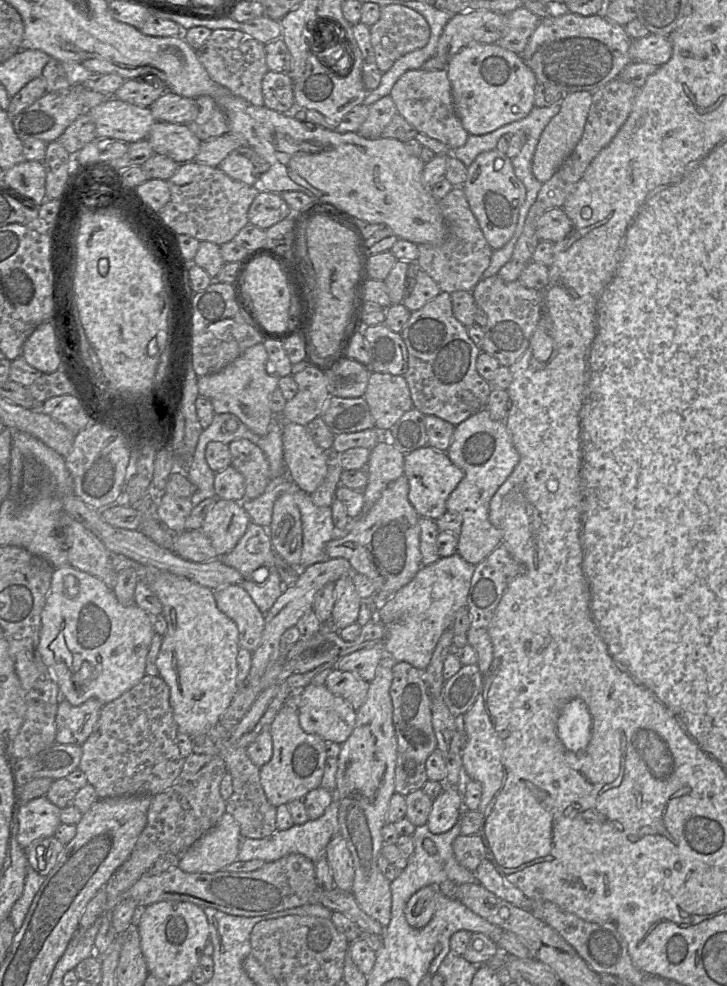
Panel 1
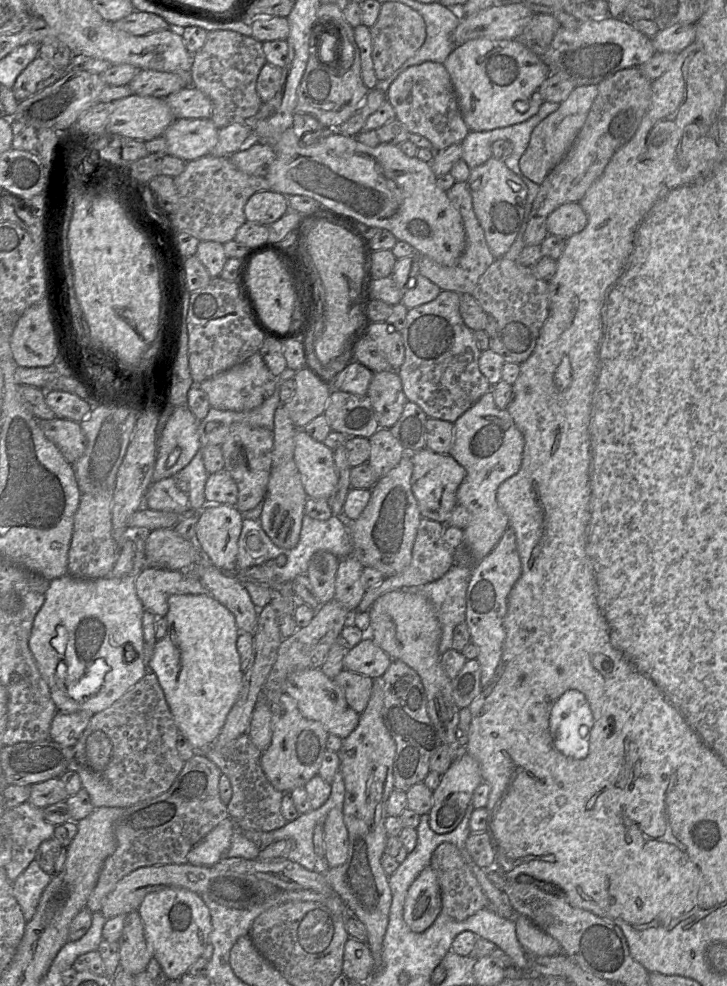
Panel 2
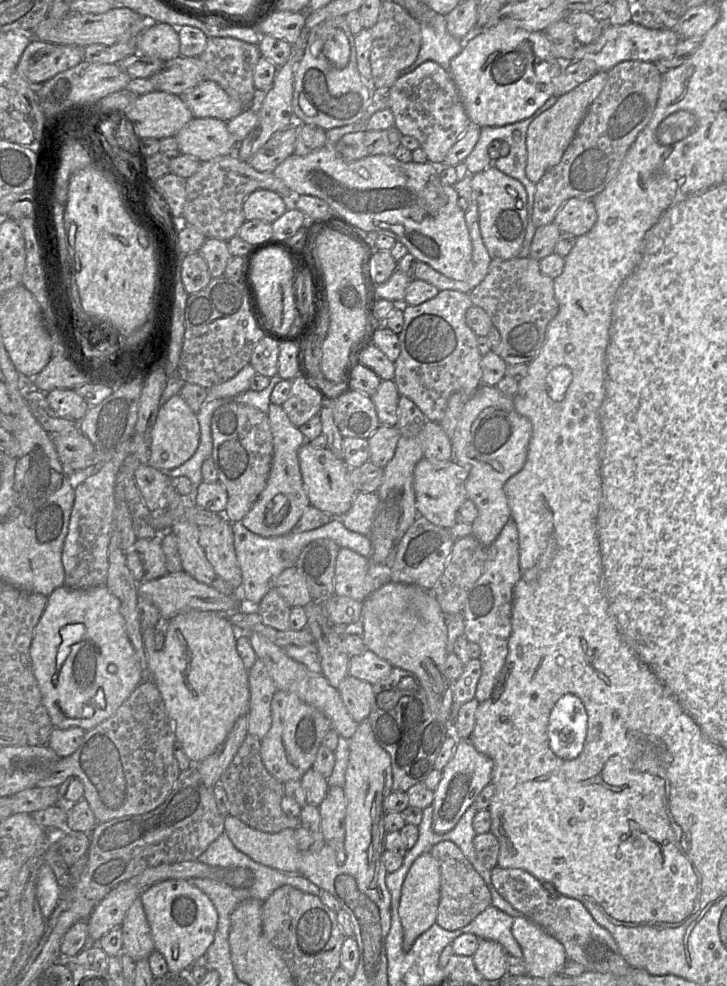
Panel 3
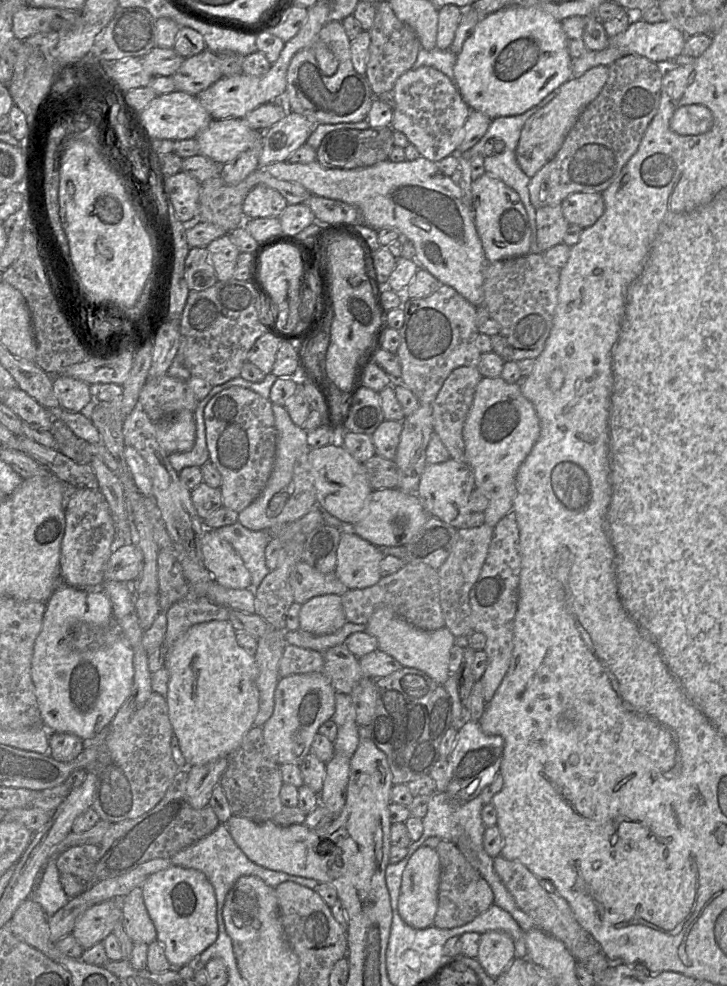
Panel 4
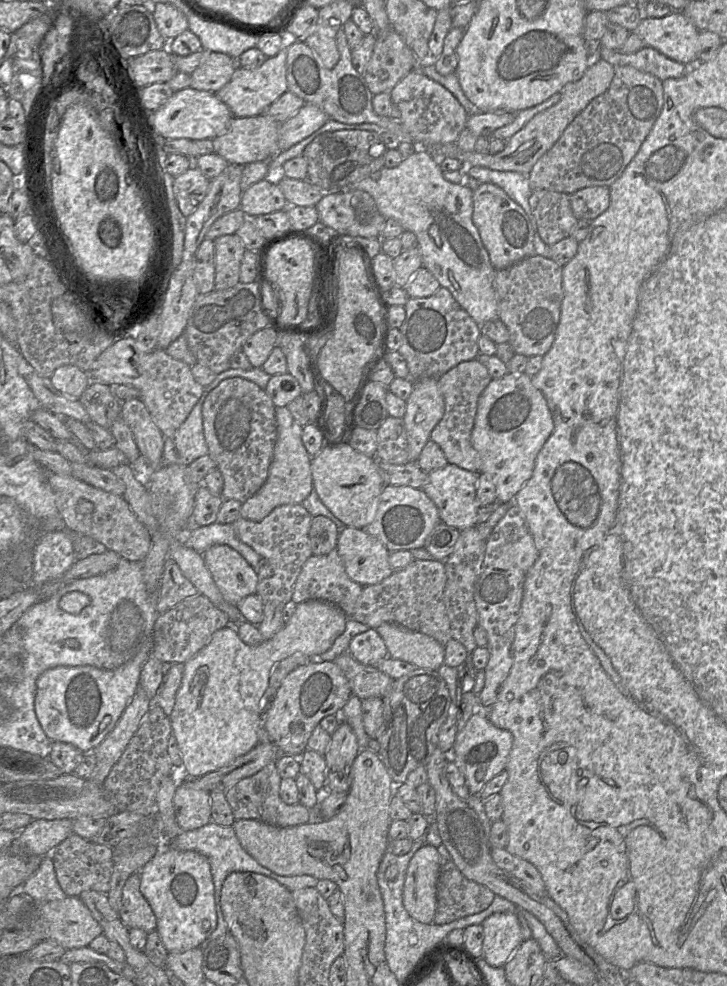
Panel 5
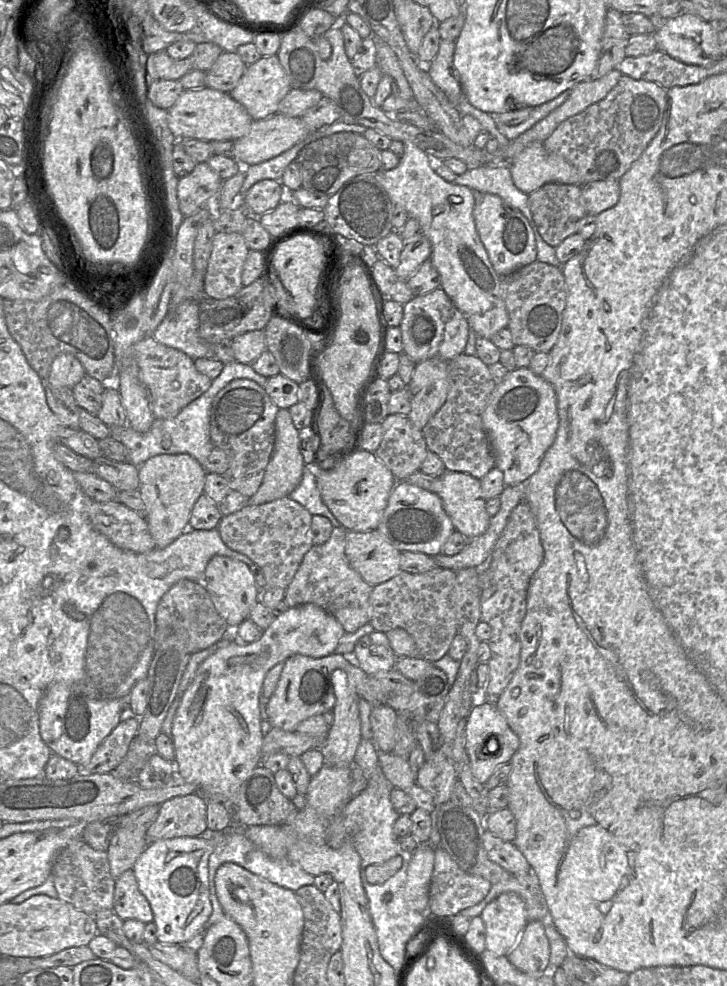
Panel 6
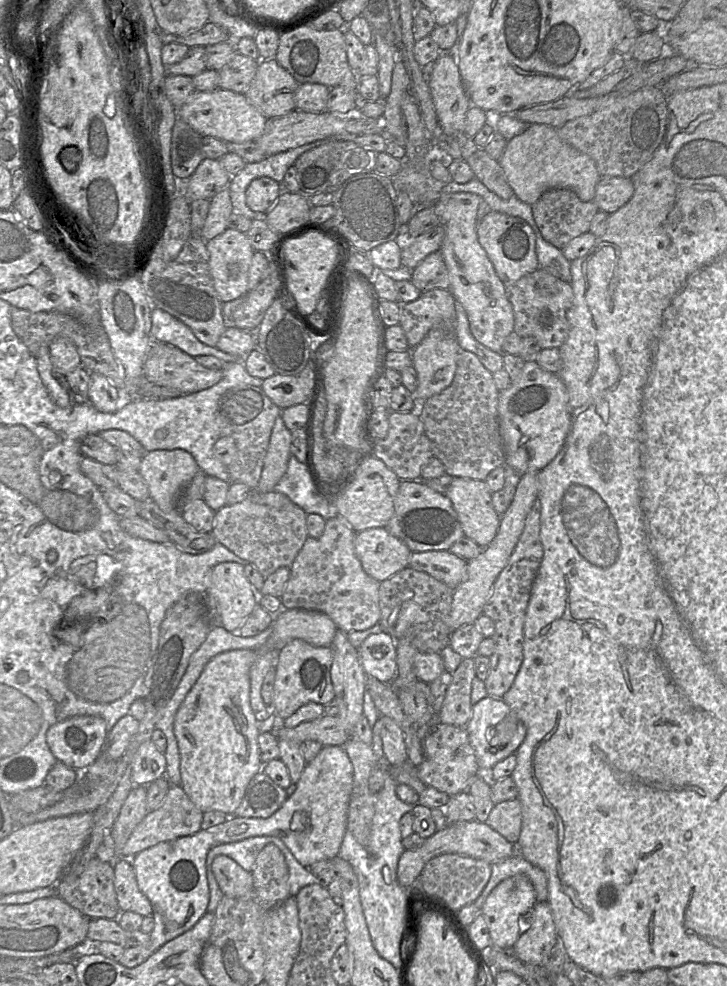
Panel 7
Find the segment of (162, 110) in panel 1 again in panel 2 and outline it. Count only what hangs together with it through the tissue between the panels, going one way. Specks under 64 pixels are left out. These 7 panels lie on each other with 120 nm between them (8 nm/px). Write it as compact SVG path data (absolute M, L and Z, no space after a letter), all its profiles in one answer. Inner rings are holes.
M192 85L165 97L175 119L210 119L212 103L200 90Z

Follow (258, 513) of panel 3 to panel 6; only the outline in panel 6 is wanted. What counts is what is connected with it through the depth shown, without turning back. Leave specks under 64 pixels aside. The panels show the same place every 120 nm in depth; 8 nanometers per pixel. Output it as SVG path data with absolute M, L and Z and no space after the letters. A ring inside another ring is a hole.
M279 409L275 418L275 439L271 458L265 469L263 481L257 492L248 499L248 504L260 505L288 497L299 485L305 463L300 452L299 430L292 422L288 409Z

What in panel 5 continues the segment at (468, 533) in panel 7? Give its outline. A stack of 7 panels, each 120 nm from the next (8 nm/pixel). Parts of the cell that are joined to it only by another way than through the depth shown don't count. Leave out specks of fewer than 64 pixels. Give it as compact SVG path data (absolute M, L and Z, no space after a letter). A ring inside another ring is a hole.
M448 463L428 473L427 483L422 490L436 505L440 520L459 531L477 525L479 503L476 497L478 474Z

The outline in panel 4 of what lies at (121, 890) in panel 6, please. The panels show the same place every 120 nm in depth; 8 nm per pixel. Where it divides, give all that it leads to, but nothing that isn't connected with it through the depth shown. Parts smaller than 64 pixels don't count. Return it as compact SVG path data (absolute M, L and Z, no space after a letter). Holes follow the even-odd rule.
M141 887L134 888L122 899L123 926L133 943L149 945L157 932L146 909Z

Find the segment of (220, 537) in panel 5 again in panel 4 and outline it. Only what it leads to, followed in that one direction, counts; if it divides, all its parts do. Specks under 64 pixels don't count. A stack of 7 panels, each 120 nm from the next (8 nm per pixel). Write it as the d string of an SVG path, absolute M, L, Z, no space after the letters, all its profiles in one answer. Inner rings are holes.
M238 521L215 530L241 556L251 575L251 589L256 589L270 573L265 562L265 549L272 539L268 530L253 531Z

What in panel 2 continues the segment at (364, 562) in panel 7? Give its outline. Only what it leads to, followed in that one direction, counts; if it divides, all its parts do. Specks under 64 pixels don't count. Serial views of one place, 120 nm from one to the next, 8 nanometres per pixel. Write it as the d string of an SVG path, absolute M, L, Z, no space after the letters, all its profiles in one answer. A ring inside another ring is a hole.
M354 557L340 559L338 565L334 599L350 612L356 611L366 592L360 580L363 568Z

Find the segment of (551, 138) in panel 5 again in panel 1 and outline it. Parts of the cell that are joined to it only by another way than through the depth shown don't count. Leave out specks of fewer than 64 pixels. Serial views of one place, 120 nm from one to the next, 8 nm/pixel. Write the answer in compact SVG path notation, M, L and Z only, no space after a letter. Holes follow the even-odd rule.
M591 91L566 94L561 101L560 111L541 133L532 159L532 173L541 183L548 181L555 174L580 141L592 104L592 96Z

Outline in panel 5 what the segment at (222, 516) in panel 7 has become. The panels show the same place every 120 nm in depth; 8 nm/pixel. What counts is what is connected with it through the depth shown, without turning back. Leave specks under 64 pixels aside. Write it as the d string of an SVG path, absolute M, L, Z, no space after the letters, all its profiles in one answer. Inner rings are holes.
M288 504L274 508L261 521L251 521L242 517L233 523L236 536L253 548L272 567L270 577L259 580L256 594L264 604L284 607L291 601L294 584L305 561L312 555L309 529L312 516L301 504Z

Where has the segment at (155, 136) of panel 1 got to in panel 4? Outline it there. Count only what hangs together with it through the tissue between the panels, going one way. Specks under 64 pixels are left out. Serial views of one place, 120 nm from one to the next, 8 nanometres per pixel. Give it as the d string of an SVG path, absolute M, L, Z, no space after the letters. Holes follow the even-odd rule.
M212 119L194 139L199 145L198 155L224 165L261 141L261 133L250 128L245 119Z

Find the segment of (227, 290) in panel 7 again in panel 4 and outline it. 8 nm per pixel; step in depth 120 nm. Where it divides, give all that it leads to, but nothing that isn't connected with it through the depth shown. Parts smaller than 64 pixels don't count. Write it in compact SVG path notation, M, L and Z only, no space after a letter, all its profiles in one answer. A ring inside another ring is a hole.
M225 234L213 240L206 248L214 266L217 280L227 281L233 278L240 251L232 242L230 235Z

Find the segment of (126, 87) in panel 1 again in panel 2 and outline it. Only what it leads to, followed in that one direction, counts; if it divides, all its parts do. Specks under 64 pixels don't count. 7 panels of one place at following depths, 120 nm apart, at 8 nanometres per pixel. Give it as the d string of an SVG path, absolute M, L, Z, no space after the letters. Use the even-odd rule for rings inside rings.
M139 70L128 85L132 94L165 98L191 84L189 84L189 75Z

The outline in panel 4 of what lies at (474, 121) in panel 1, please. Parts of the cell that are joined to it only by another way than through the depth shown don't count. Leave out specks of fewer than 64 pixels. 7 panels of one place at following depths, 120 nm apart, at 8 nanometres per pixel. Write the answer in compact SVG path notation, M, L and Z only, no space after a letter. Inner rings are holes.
M511 5L484 16L457 55L454 77L462 99L471 110L485 114L491 120L523 114L572 78L572 58L561 21L536 5Z

